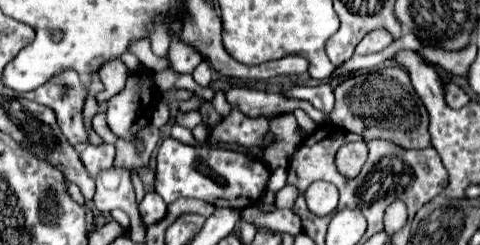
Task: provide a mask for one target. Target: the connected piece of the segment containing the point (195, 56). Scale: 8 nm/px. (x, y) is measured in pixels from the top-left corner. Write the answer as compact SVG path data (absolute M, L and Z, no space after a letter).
M174 19L170 31L172 36L170 37L170 47L168 51L168 60L170 67L176 71L176 73L192 73L196 69L196 65L203 61L202 56L196 49L188 47L186 43L182 43L178 39L178 31L180 29L180 19Z

